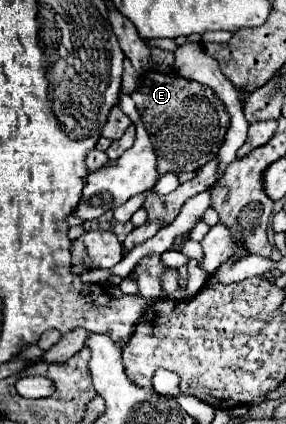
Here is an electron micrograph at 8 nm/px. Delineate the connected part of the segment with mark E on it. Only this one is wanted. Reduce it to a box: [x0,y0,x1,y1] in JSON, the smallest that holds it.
[130,70,230,176]

